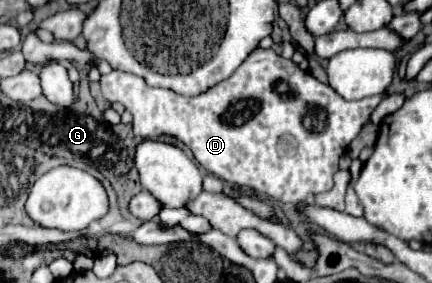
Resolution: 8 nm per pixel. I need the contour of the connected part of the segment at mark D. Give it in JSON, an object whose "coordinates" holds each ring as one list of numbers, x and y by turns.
{"coordinates":[[256,47,228,79,194,97,184,97,172,93,170,89,150,87,144,79,124,71,110,71,108,75,102,75,100,89,110,103,118,101,132,113,136,137,176,137,186,147,190,147,194,159,208,173,235,185,230,185,231,187,238,185,238,195,256,196,262,200,267,195,282,203,300,203,308,195,332,189,332,175,338,171,340,157,346,153,350,141,360,133,362,125,370,121,372,109,384,97,374,95,358,101,342,99,330,85,320,83,310,73,302,71,298,65,294,65,290,59,284,59,276,51,262,47]]}

